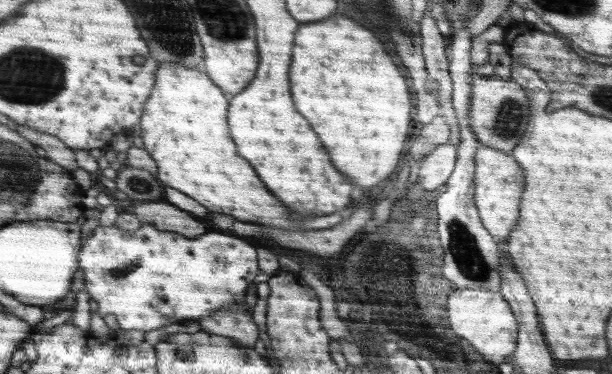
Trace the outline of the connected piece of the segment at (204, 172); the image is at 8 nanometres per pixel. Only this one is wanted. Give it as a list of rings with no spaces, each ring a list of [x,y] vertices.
[[[160,63],[160,85],[156,85],[156,93],[152,93],[152,101],[143,111],[138,133],[144,141],[143,149],[156,161],[156,178],[164,186],[182,191],[210,211],[226,213],[244,222],[260,221],[265,226],[286,230],[320,230],[342,223],[343,213],[317,216],[306,219],[306,223],[290,221],[288,209],[268,193],[252,165],[236,153],[236,143],[228,133],[226,109],[224,93],[205,71],[188,69],[180,63]]]

